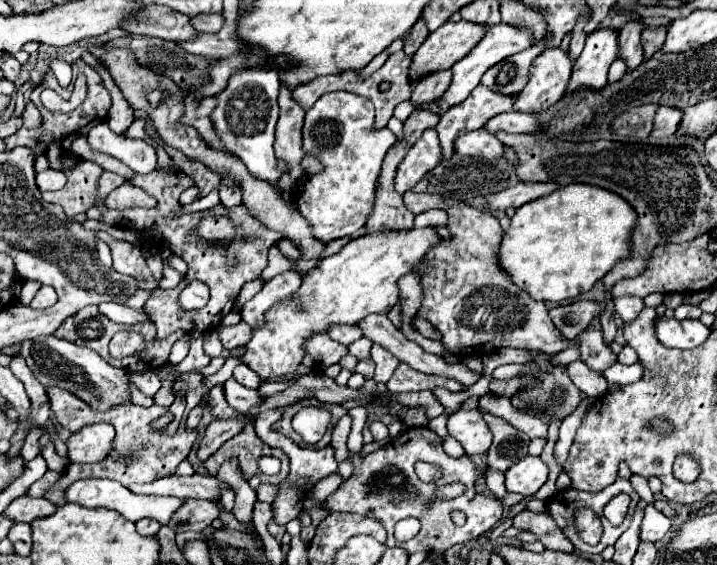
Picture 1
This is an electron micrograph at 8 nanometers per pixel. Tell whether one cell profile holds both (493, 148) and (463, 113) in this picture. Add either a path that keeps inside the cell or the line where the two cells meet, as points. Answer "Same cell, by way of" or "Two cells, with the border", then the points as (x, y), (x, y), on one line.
Two cells, with the border (455, 154), (455, 141), (459, 139), (460, 136), (463, 136), (465, 133), (473, 132), (485, 127)

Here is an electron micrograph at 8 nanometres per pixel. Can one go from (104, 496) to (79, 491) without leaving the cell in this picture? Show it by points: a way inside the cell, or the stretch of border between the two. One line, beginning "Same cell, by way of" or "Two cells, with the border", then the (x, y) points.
Same cell, by way of (90, 501)

